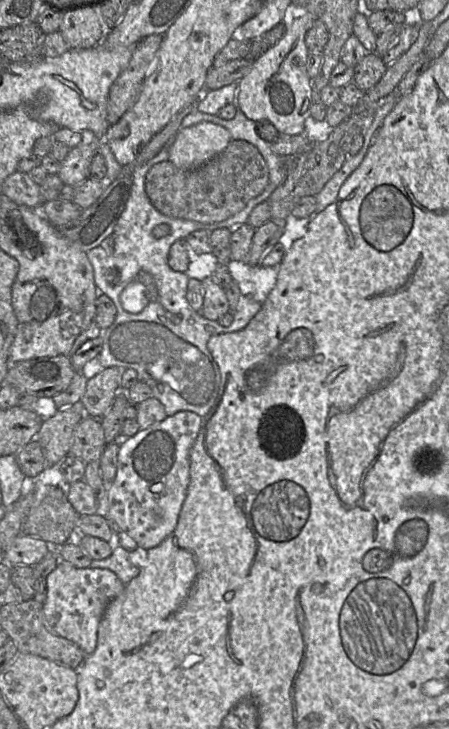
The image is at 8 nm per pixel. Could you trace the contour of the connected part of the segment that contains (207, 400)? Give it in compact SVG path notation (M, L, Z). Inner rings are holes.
M236 95L231 105L236 107L236 115L230 120L194 109L181 121L181 128L200 122L212 122L226 128L232 139L245 140L254 145L262 154L269 169L269 182L265 190L250 200L243 210L221 222L204 224L166 216L152 205L145 190L146 175L151 167L169 159L169 148L173 143L166 142L156 156L132 169L130 195L114 232L98 247L86 252L93 267L94 280L99 293L108 296L117 309L113 324L100 331L99 337L102 338L103 345L96 358L104 368L122 367L135 370L139 381L148 384L153 397L163 404L167 416L180 411L190 411L200 417L213 413L222 399L225 383L217 363L208 350L208 341L214 335L244 329L262 307L262 304L252 297L241 295L236 309L231 312L233 322L230 326L208 320L200 312L193 310L187 301L189 277L186 272L176 272L168 264L169 250L175 241L186 238L190 233L201 229L211 232L226 228L232 233L240 225L247 224L251 211L257 205L267 201L287 177L282 162L282 156L285 155L277 155L273 152L271 143L258 135L256 122L247 118L240 110ZM163 223L170 226L170 233L156 239L152 235L152 230ZM132 282L145 287L145 295L148 299L148 304L137 313L126 311L120 300L122 291Z

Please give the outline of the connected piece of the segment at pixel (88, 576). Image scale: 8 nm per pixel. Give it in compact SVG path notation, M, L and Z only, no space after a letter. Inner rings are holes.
M60 560L47 576L47 596L43 612L48 629L76 643L86 655L97 645L98 626L109 603L124 589L125 584L106 568L77 568Z

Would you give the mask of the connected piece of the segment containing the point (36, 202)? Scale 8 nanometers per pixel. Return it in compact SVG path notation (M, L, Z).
M15 171L2 184L1 192L18 205L41 210L45 201L41 195L40 185L34 182L27 173Z

